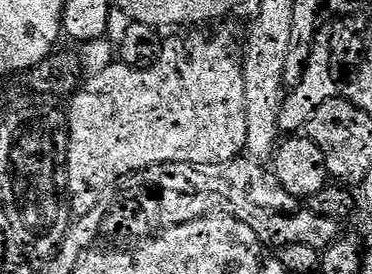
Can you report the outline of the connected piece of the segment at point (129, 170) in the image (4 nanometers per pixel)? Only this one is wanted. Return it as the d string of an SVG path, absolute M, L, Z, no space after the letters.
M189 34L186 38L173 38L161 47L161 55L157 60L144 68L126 64L112 64L102 71L93 74L92 85L88 93L81 94L73 105L73 146L69 155L69 169L72 174L73 209L78 215L85 214L94 208L96 201L106 191L112 191L120 178L128 174L136 175L148 169L149 166L163 164L164 162L187 162L194 166L216 166L220 162L229 162L238 157L246 149L247 144L247 101L244 96L244 68L242 59L233 55L229 42L225 38L208 38L205 34Z

